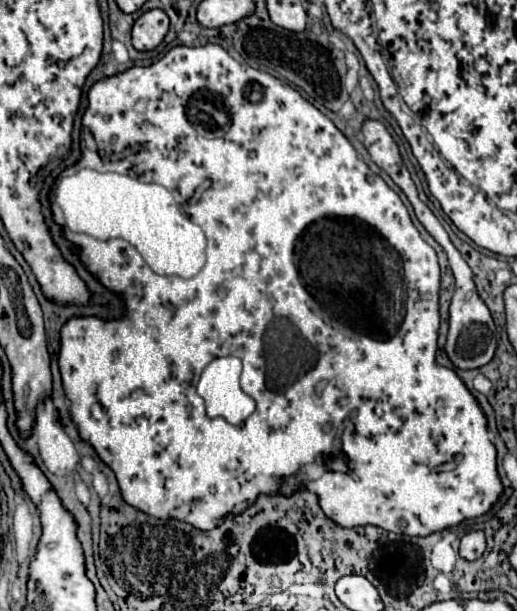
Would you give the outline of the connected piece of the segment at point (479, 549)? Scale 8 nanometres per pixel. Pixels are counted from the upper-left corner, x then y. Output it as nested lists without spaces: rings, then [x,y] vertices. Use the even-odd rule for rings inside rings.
[[[481,530],[470,531],[460,541],[460,557],[466,561],[476,561],[486,549],[485,534]]]

